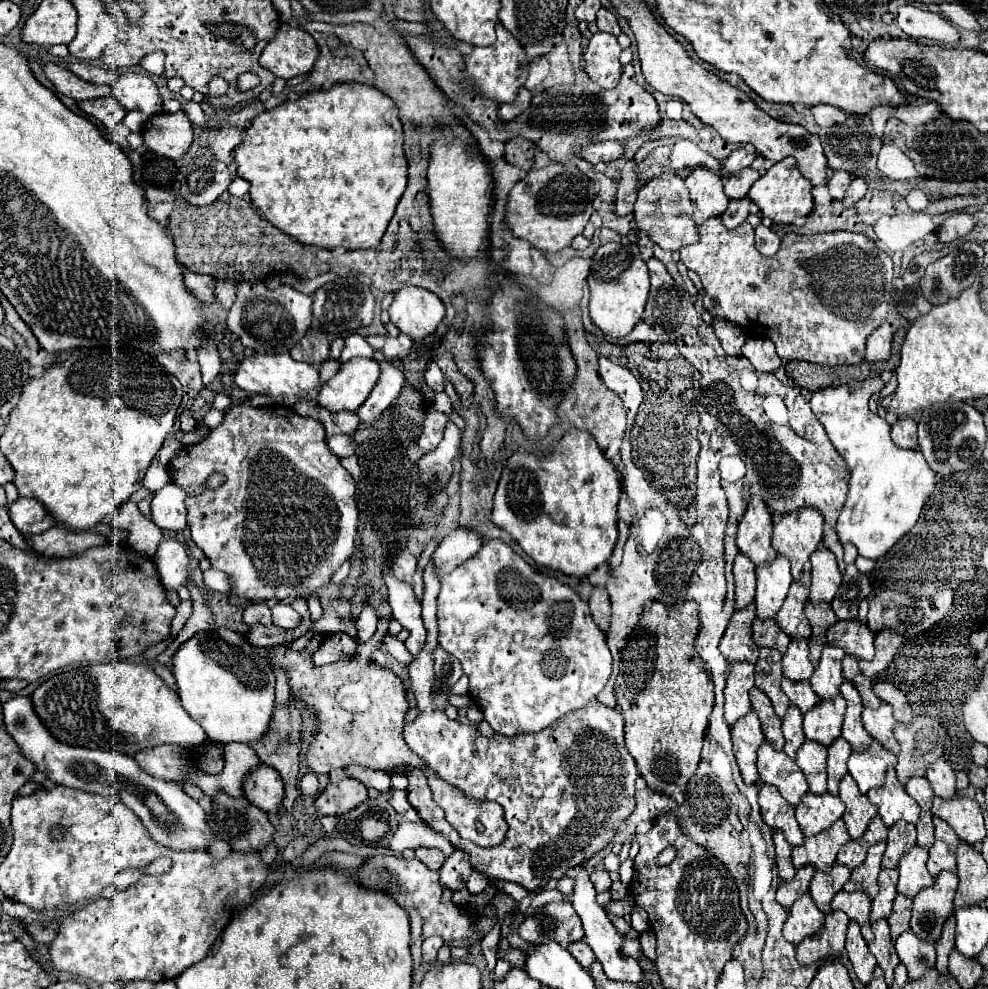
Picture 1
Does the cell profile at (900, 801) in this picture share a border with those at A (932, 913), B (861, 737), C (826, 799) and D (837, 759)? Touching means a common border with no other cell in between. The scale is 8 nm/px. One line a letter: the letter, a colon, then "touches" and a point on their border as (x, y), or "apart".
A: apart
B: apart
C: apart
D: apart

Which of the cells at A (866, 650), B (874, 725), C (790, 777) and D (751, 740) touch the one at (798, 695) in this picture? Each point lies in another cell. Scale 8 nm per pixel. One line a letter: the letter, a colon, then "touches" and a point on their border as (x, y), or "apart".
A: apart
B: apart
C: apart
D: apart

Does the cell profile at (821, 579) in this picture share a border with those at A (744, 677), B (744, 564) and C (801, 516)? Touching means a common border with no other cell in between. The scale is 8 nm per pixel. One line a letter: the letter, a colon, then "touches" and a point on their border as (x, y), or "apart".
A: apart
B: apart
C: touches (815, 549)

